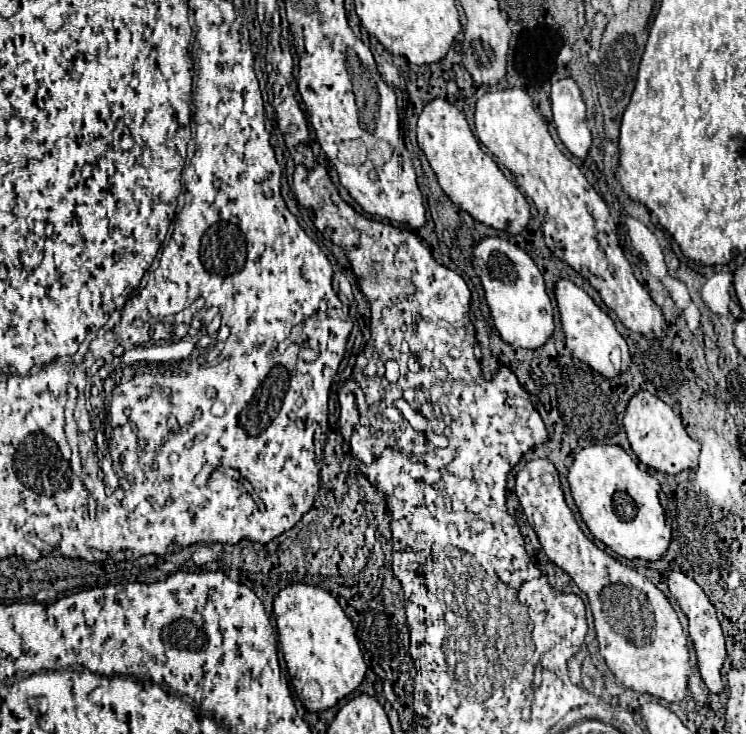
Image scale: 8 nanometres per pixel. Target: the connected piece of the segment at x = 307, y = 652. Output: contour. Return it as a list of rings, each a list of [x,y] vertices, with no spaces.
[[[291,584],[275,598],[273,612],[291,684],[309,712],[323,712],[335,706],[363,682],[367,664],[353,624],[327,590],[309,584]]]

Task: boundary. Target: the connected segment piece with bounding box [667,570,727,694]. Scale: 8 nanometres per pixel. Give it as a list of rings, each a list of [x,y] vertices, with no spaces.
[[[673,570],[669,574],[669,590],[673,594],[673,598],[679,602],[681,610],[687,614],[689,618],[689,634],[691,634],[691,640],[695,644],[695,650],[697,650],[697,658],[699,658],[699,672],[701,672],[701,678],[703,682],[707,684],[707,688],[713,692],[713,694],[721,694],[725,688],[723,688],[723,682],[721,682],[721,668],[723,668],[723,662],[727,658],[727,652],[725,652],[725,638],[723,638],[723,630],[719,626],[719,620],[717,620],[717,614],[715,614],[715,606],[709,602],[707,594],[697,586],[697,582],[693,582],[689,576],[685,576],[683,572],[679,570]]]

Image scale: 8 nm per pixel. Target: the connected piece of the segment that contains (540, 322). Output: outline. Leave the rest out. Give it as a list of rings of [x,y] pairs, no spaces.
[[[499,236],[483,238],[473,250],[473,268],[481,278],[493,322],[501,338],[513,348],[533,350],[545,346],[555,330],[553,306],[545,292],[543,274],[531,260],[531,256],[517,248],[513,242]]]

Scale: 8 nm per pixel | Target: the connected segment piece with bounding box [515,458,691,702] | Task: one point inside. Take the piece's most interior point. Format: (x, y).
(640, 637)

